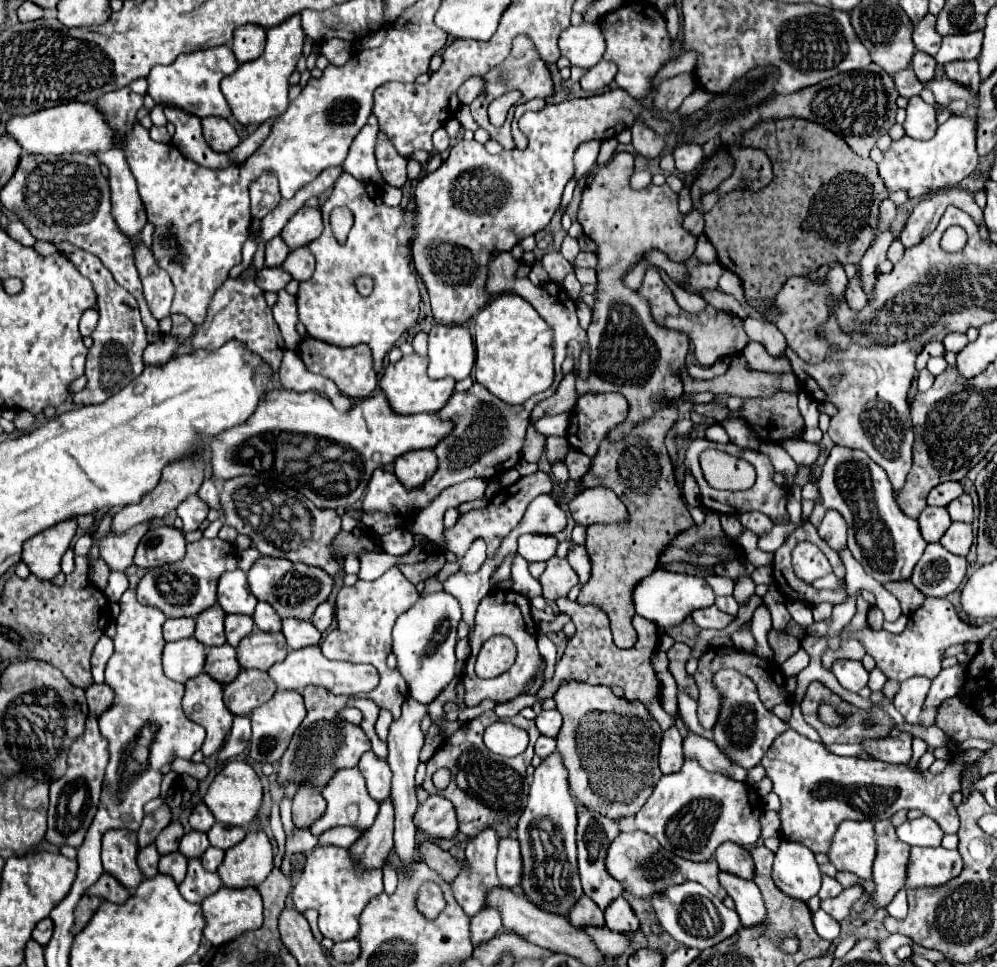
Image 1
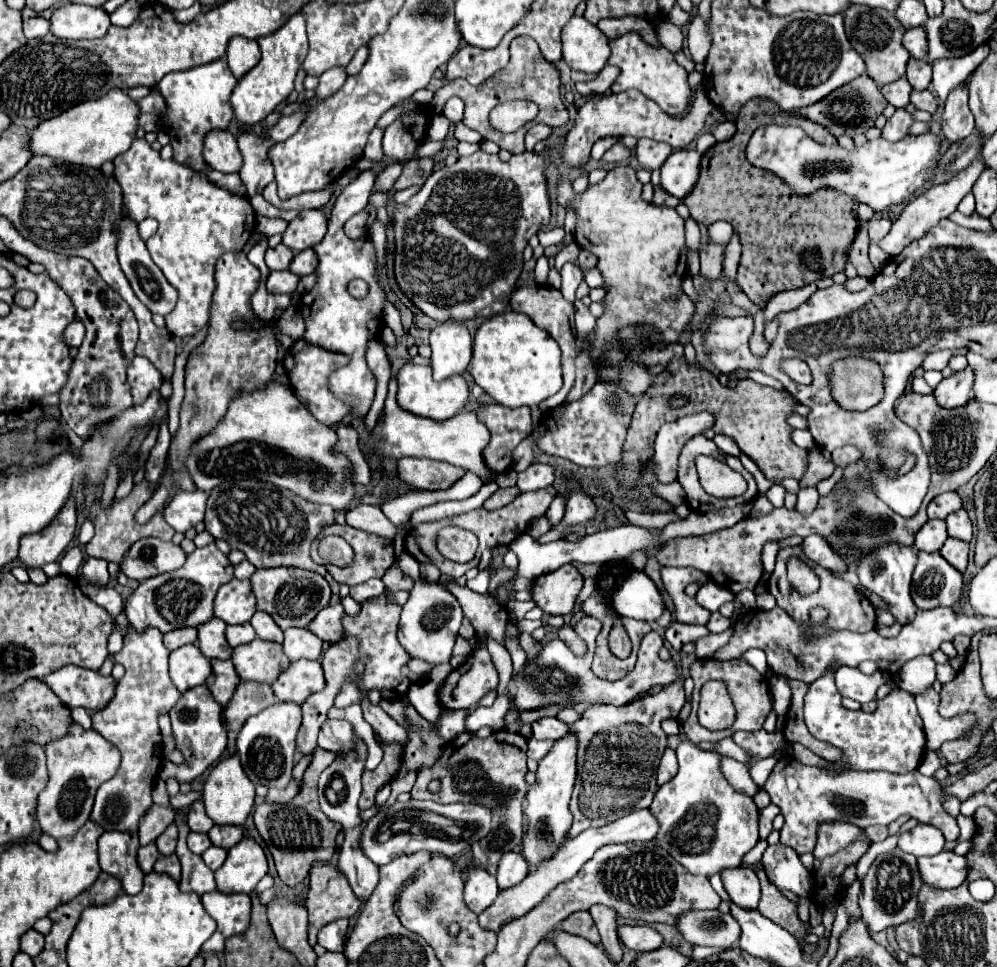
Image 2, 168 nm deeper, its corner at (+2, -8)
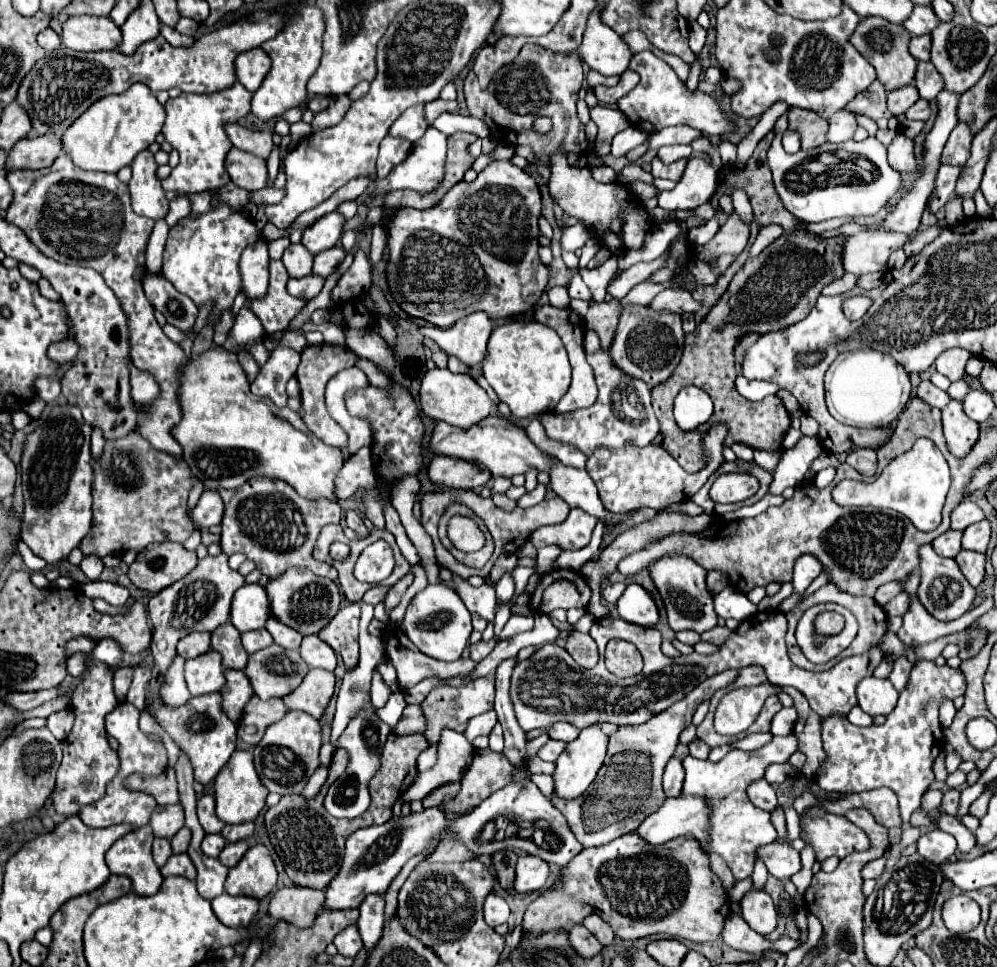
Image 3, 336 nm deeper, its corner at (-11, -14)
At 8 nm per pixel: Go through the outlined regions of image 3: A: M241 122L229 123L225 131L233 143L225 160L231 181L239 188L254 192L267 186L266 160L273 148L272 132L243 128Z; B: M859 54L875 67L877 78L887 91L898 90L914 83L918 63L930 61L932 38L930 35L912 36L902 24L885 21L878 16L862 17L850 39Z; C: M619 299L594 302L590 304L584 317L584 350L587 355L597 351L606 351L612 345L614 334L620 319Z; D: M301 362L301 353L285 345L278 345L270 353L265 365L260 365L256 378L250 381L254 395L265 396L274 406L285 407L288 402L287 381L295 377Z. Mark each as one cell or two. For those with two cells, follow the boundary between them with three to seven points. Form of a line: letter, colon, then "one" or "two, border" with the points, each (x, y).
A: two, border (233, 146), (253, 153), (265, 161)
B: two, border (912, 36), (908, 41), (908, 51), (920, 60)
C: two, border (586, 329), (590, 328), (597, 334), (600, 346), (604, 350)
D: one

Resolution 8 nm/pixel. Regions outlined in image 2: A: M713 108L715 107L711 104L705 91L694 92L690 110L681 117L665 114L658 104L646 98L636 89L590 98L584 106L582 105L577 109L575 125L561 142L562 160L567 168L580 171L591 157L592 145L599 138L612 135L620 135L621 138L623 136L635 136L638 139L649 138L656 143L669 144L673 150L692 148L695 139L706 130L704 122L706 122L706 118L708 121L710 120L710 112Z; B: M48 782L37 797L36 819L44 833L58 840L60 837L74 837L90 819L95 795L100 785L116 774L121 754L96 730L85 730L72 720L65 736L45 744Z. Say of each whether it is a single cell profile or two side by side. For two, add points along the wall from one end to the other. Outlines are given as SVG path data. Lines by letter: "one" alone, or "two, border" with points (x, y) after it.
A: one
B: one

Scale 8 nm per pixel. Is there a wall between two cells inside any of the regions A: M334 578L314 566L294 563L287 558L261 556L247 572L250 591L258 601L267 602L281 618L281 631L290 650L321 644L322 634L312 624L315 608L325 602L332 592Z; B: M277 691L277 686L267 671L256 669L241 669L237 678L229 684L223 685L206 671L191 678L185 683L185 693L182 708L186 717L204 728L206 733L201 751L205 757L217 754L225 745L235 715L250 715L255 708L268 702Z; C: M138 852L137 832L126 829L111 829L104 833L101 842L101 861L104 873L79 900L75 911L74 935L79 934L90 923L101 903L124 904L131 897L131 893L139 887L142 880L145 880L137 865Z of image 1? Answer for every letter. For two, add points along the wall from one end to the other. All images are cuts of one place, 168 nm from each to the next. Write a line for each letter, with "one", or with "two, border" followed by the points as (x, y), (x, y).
A: two, border (281, 619), (293, 617), (310, 621)
B: two, border (223, 685), (223, 703), (234, 715)
C: two, border (104, 873), (113, 875), (132, 891)

